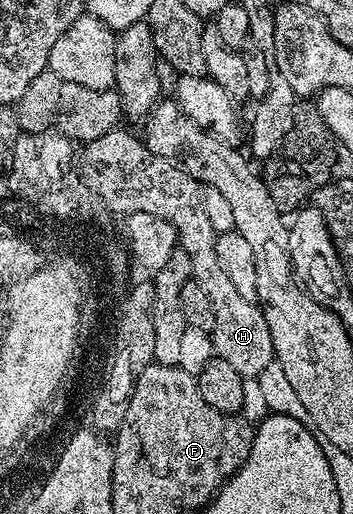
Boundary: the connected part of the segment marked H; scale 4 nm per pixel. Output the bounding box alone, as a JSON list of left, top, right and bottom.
[115,168,274,378]

